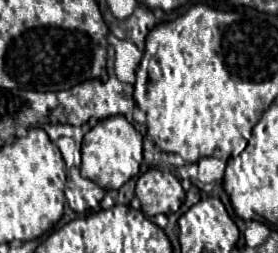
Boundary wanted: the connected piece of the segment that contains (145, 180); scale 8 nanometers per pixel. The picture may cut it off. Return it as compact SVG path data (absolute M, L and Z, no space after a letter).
M151 168L139 176L135 194L141 200L141 210L147 216L177 212L186 197L176 175L157 168Z

